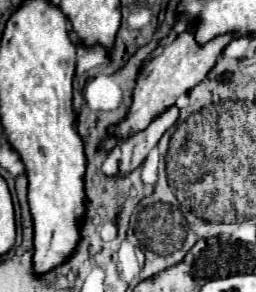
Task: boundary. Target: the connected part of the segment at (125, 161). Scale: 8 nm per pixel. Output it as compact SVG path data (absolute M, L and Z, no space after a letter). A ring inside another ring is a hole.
M172 106L160 118L156 118L146 130L142 130L138 134L132 134L126 142L122 142L120 144L122 156L120 156L118 176L128 176L128 172L132 172L138 166L142 166L142 162L146 160L146 156L150 154L150 150L158 144L158 140L162 138L162 134L170 126L174 126L176 118L178 118L178 108Z

